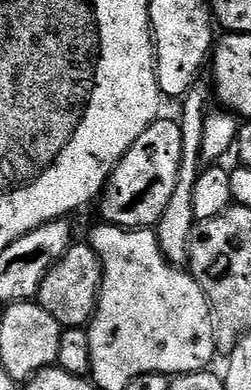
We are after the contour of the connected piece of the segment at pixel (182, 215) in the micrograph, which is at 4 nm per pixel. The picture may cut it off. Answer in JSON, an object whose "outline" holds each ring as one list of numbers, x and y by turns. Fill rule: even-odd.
{"outline":[[195,84,182,98,184,106,180,109,178,124,182,131,182,159,178,167,178,183,174,183,174,195,170,195,170,203,166,203,166,211,162,211,160,221,154,226,154,232,162,255,171,265,177,267,187,266,188,252,190,251,190,231,196,226,197,219,194,215,194,183,202,172,202,131,206,127,206,119,209,110,204,109,208,97,210,101,210,89,207,84]]}

